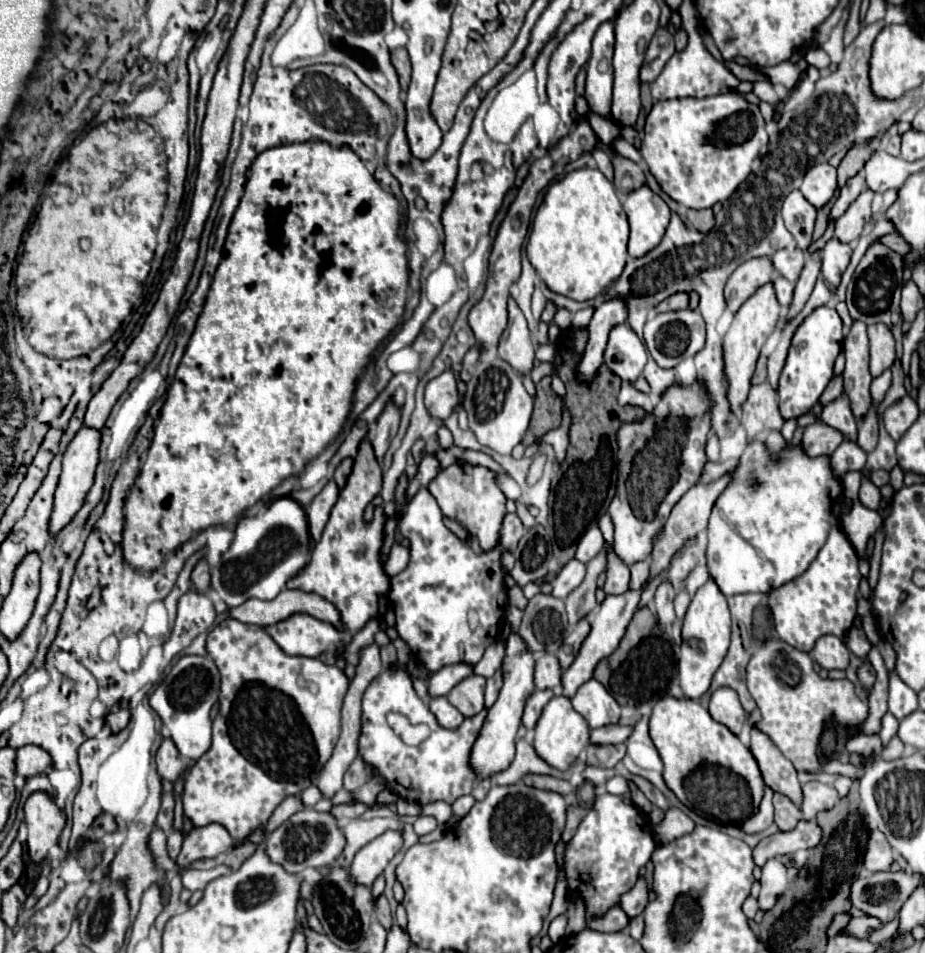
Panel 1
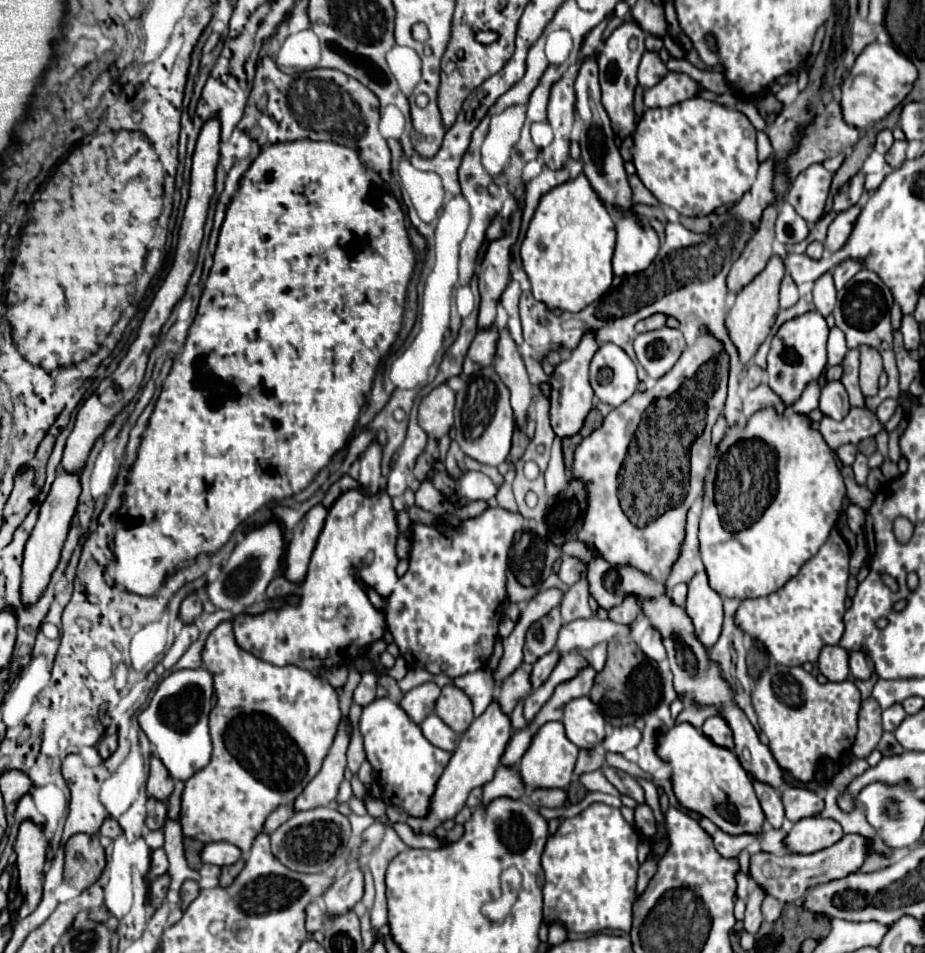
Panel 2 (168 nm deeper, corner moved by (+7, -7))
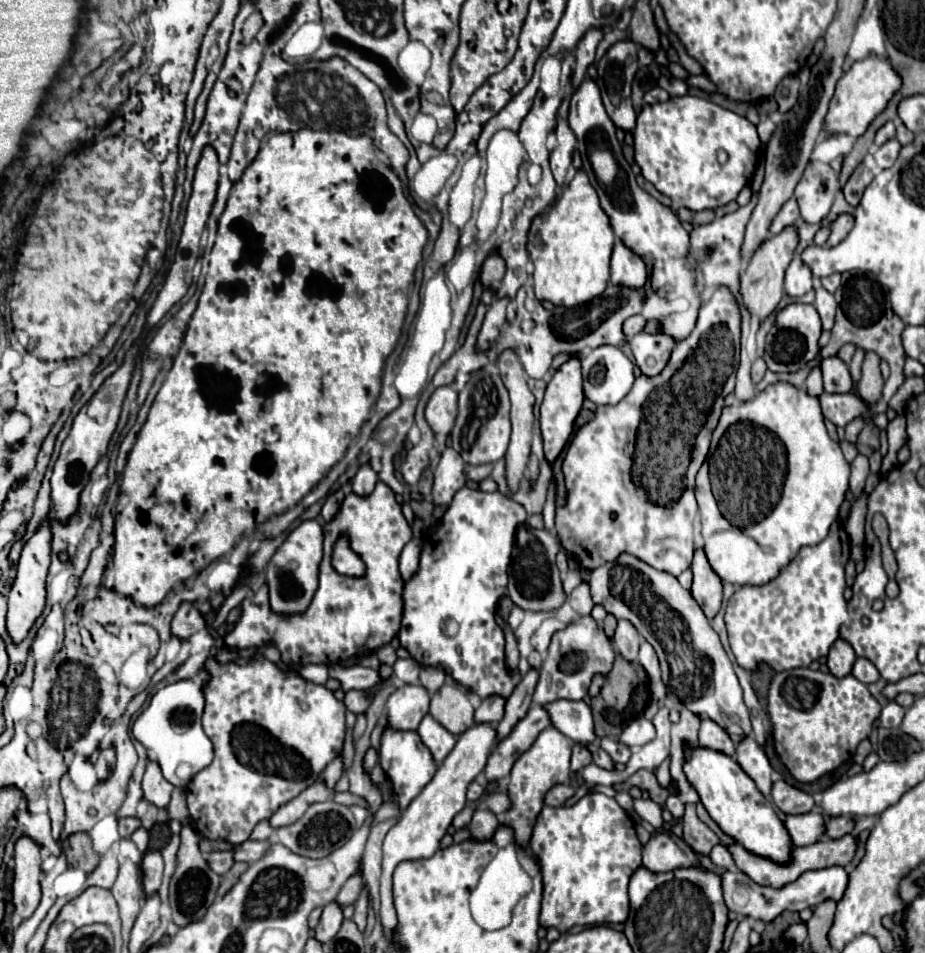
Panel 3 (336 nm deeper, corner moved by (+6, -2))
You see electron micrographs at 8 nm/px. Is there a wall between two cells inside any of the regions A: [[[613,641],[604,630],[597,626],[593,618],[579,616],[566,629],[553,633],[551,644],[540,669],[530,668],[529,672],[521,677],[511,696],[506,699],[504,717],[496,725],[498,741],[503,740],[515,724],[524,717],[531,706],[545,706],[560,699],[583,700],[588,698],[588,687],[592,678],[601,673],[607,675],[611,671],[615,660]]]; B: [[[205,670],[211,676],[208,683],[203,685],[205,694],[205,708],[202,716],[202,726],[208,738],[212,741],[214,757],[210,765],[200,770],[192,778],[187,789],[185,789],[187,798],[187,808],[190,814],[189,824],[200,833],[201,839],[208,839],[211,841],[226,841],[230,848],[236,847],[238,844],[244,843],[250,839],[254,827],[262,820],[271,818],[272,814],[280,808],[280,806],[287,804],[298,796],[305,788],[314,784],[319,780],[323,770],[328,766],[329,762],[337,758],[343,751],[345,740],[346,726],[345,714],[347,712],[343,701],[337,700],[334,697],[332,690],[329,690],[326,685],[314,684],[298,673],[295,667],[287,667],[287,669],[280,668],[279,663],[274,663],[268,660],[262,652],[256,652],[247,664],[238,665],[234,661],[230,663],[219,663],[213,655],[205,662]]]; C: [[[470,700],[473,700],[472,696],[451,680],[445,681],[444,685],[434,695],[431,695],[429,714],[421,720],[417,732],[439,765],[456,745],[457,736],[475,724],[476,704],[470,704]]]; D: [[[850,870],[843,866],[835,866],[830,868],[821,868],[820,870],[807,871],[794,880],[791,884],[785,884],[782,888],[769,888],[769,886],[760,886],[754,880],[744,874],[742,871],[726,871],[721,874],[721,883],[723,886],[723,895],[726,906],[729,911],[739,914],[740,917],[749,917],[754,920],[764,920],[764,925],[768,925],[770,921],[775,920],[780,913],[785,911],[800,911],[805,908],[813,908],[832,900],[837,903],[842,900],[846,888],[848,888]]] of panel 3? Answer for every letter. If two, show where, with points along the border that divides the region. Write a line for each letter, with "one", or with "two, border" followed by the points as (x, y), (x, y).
A: two, border (539, 669), (537, 683), (531, 695), (534, 705)
B: one
C: two, border (429, 714), (443, 725), (456, 736)
D: one

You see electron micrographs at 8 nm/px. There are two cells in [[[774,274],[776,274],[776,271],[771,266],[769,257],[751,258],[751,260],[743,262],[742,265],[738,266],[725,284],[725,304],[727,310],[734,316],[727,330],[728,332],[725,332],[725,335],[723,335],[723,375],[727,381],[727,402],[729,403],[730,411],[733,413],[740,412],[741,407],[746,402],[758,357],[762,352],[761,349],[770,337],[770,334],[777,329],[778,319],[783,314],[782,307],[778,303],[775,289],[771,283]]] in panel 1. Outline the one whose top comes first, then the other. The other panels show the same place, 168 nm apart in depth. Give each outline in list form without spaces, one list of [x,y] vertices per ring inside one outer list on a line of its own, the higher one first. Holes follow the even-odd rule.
[[[769,257],[751,258],[743,262],[730,275],[725,284],[724,298],[727,310],[736,315],[742,304],[756,293],[758,288],[771,283],[776,274]]]
[[[772,283],[765,284],[742,304],[742,307],[733,316],[728,332],[723,335],[723,375],[727,381],[727,402],[733,413],[740,412],[748,398],[751,379],[756,369],[758,357],[761,355],[761,349],[770,334],[777,329],[778,319],[782,314],[783,310],[778,303]]]

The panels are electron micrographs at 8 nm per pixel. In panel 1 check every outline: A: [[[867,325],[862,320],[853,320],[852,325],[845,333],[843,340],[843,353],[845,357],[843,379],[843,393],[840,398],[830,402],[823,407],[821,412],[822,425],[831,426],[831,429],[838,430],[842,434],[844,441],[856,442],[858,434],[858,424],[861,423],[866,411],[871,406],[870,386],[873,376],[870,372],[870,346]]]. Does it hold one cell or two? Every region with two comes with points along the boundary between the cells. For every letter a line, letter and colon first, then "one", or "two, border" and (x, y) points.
A: two, border (842, 393), (846, 396), (851, 412), (858, 423)

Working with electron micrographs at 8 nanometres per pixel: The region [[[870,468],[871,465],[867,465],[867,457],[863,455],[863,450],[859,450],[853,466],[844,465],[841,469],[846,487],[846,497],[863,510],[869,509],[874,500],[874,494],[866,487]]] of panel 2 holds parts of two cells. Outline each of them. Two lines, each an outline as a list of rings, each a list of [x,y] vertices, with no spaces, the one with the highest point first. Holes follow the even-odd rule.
[[[859,450],[852,466],[856,485],[866,486],[866,481],[868,481],[868,473],[870,473],[870,468],[871,465],[867,465],[867,457],[863,455],[863,450]]]
[[[844,465],[841,469],[846,487],[846,497],[854,505],[859,505],[863,510],[869,509],[874,500],[874,494],[866,486],[856,485],[852,466]]]

